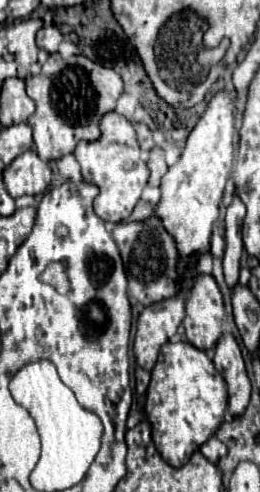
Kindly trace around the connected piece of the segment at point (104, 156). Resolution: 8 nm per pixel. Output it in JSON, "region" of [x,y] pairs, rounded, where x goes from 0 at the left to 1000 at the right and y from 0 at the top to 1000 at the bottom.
{"region":[[[412,228],[388,240],[381,260],[388,260],[381,285],[304,289],[281,313],[312,337],[319,370],[381,382],[381,394],[358,407],[365,435],[412,451],[465,451],[496,443],[519,415],[535,411],[542,390],[573,366],[573,341],[542,325],[542,305],[527,293],[519,264],[488,240],[458,236],[450,228]]]}

